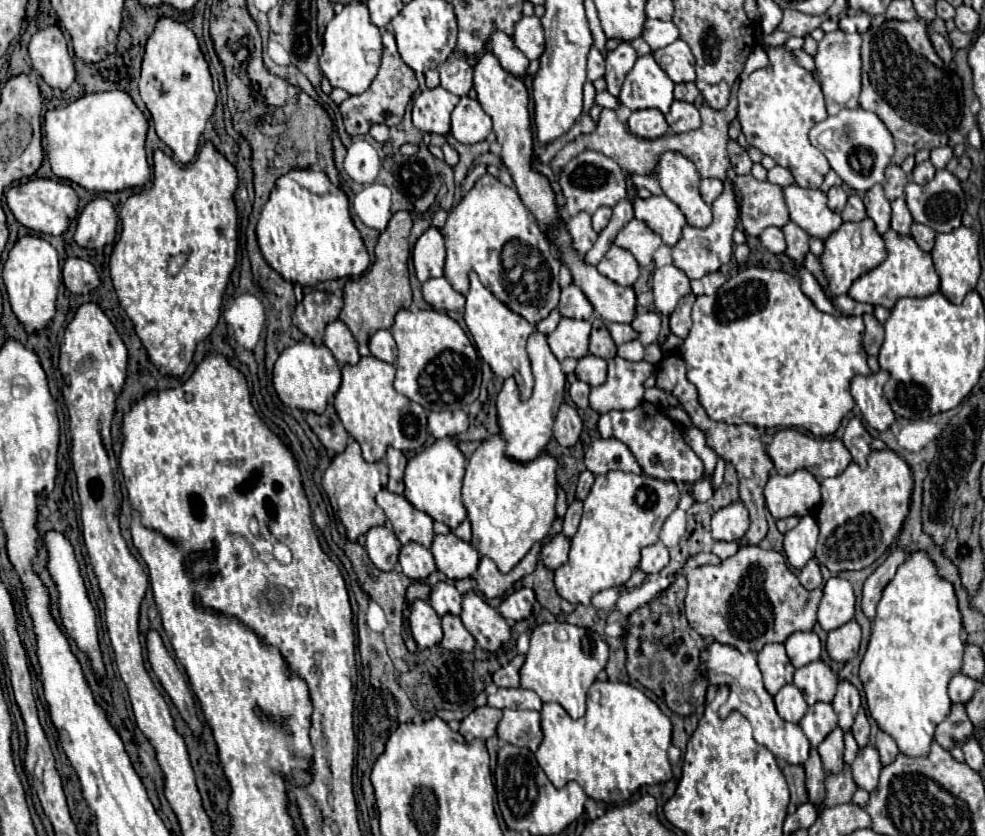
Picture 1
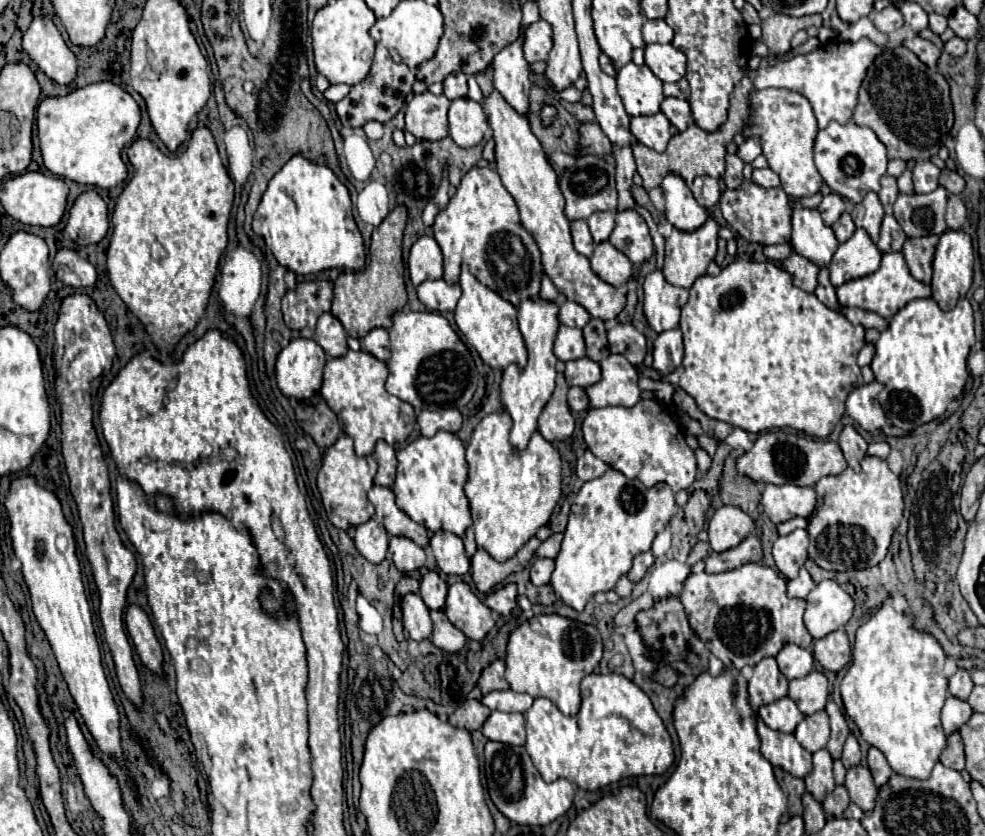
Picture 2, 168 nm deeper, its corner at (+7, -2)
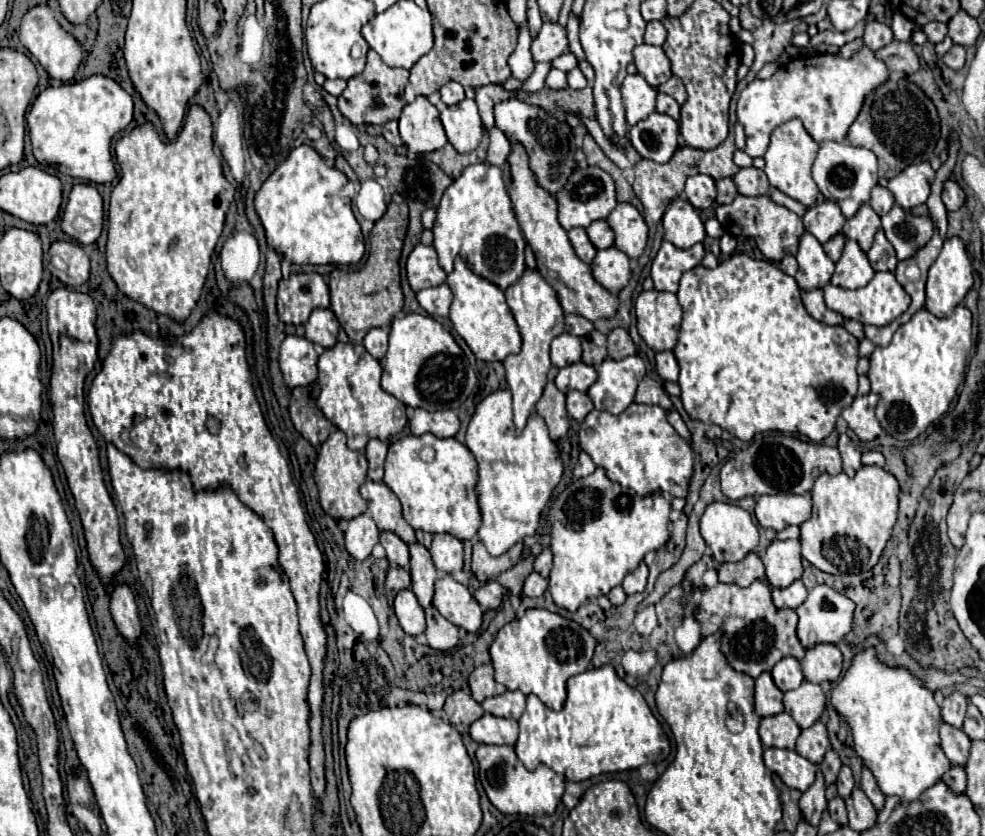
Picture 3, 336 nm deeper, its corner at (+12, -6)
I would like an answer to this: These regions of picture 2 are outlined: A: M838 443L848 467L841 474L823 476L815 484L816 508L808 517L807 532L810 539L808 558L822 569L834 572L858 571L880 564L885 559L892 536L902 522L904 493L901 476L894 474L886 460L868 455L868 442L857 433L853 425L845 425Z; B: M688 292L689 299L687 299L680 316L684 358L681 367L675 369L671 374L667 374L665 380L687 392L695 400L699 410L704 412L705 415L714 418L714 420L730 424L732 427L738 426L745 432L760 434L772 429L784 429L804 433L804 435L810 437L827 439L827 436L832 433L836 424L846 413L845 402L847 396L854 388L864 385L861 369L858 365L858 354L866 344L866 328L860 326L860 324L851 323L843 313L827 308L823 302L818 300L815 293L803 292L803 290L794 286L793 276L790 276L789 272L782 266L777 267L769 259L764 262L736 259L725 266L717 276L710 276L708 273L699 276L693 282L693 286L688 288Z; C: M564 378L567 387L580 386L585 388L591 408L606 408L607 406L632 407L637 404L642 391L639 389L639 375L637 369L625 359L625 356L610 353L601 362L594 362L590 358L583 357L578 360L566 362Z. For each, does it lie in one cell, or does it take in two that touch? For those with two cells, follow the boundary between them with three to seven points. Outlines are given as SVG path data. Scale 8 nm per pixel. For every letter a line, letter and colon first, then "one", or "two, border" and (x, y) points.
A: two, border (868, 455), (860, 462), (860, 469), (858, 471), (848, 467)
B: one
C: two, border (598, 362), (601, 379), (586, 389)

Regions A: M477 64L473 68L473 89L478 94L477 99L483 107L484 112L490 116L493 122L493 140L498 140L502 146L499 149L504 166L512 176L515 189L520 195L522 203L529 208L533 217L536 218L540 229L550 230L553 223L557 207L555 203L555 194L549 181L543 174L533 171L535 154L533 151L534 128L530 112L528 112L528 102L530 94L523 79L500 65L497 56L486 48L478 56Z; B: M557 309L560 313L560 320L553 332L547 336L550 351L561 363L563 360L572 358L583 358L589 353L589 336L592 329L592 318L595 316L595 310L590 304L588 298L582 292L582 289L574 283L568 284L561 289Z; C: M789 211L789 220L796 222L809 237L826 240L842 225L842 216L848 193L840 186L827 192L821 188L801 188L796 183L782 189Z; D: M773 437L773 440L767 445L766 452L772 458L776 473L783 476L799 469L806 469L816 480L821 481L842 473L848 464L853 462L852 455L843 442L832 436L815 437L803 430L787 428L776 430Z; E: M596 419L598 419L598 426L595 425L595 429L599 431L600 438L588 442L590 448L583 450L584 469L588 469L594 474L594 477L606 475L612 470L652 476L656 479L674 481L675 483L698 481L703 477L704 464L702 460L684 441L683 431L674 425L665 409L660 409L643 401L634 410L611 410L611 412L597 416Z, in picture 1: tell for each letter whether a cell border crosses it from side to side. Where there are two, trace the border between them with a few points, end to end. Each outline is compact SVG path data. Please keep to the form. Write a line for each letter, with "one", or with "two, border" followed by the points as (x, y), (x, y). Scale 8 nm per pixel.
A: one
B: two, border (561, 317), (576, 318), (591, 319)
C: two, border (826, 192), (827, 206), (840, 214)
D: one
E: two, border (600, 437), (616, 437), (619, 439), (631, 451), (643, 474)

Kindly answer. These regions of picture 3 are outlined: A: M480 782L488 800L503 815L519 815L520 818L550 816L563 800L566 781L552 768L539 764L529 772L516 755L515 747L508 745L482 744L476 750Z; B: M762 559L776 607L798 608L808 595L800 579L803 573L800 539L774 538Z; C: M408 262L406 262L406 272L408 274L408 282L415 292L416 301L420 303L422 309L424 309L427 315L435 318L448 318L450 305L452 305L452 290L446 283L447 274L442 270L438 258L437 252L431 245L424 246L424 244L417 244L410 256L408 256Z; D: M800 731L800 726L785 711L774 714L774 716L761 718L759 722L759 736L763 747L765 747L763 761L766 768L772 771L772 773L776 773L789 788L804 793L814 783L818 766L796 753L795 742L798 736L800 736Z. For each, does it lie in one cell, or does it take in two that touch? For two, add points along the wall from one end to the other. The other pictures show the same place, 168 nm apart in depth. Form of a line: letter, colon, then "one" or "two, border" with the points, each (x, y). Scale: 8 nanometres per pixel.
A: one
B: two, border (799, 579), (795, 579), (786, 587), (772, 587)
C: two, border (445, 283), (442, 282), (437, 285), (423, 287), (415, 293)
D: two, border (765, 747), (787, 747), (794, 749)

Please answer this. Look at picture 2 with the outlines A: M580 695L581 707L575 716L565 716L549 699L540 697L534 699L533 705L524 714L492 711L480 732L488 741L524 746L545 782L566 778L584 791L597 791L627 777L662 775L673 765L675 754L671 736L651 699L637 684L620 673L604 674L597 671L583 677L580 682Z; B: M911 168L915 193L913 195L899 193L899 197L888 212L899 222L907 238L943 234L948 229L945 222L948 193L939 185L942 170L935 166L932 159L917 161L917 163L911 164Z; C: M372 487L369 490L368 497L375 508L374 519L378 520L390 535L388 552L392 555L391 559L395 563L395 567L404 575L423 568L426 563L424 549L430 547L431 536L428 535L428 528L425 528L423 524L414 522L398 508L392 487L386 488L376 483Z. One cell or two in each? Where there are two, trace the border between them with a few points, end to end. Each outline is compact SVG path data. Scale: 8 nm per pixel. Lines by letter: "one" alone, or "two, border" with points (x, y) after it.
A: two, border (524, 714), (525, 730), (524, 745)
B: two, border (939, 186), (928, 193), (915, 193)
C: two, border (390, 535), (408, 537), (423, 549)

